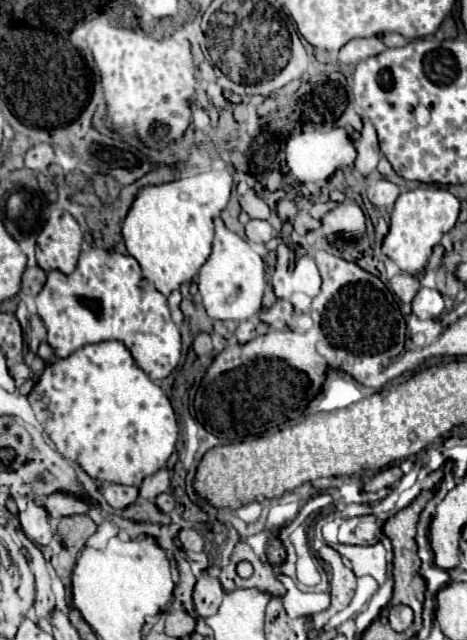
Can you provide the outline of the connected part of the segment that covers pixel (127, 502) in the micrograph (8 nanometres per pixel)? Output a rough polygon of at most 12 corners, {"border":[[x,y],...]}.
{"border":[[96,483],[112,509],[126,509],[138,499],[138,487]]}

